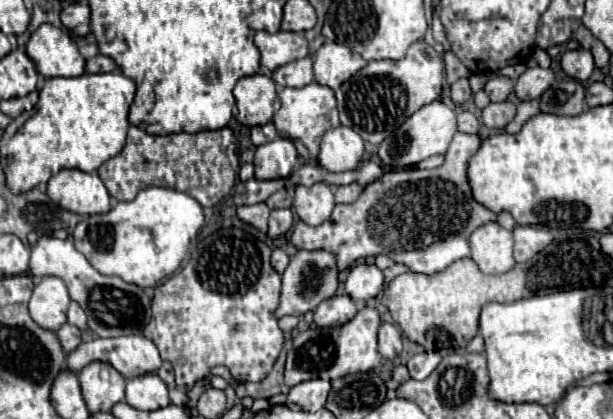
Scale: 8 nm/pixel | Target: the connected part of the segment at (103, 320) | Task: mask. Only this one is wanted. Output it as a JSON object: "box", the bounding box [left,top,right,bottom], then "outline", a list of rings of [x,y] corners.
{"box":[29,236,151,338],"outline":[[[39,236],[37,244],[31,248],[29,270],[33,276],[57,276],[65,280],[69,296],[79,302],[87,314],[91,330],[101,338],[117,338],[127,334],[141,334],[145,324],[151,320],[151,300],[145,296],[143,288],[127,284],[115,276],[99,274],[89,260],[69,242],[49,236]]]}

